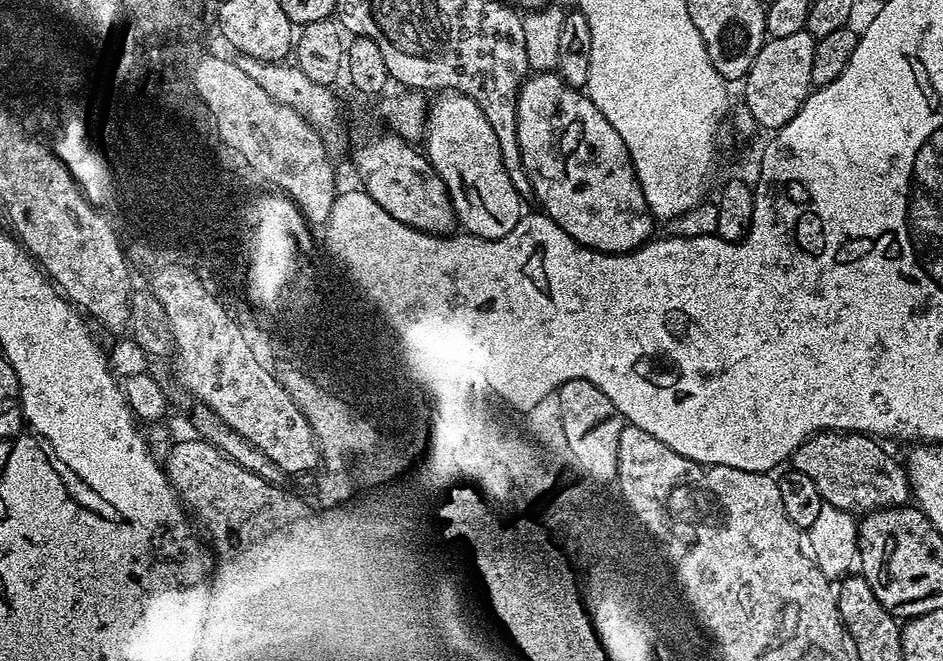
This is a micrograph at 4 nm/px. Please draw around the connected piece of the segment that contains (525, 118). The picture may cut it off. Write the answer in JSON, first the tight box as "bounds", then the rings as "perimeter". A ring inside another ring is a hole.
{"bounds":[516,71,654,252],"perimeter":[[[537,71],[520,85],[516,109],[518,146],[524,172],[532,183],[531,195],[540,199],[544,207],[541,209],[560,224],[566,234],[598,252],[630,252],[653,235],[654,217],[648,210],[628,146],[622,140],[622,134],[600,113],[588,95],[579,88],[572,88],[555,71]]]}

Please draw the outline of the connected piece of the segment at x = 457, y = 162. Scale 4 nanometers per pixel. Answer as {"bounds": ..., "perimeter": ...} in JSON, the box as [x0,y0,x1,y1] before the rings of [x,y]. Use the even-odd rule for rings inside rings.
{"bounds":[426,90,522,240],"perimeter":[[[444,90],[439,93],[440,96],[436,101],[429,103],[426,108],[426,141],[428,140],[428,148],[426,147],[426,155],[434,166],[434,170],[440,172],[441,178],[446,182],[448,189],[452,190],[456,188],[456,176],[460,179],[460,184],[464,187],[464,208],[462,204],[462,228],[465,233],[473,236],[481,236],[484,240],[497,240],[502,238],[506,234],[510,234],[510,230],[514,230],[514,226],[518,226],[520,217],[522,215],[522,209],[520,209],[520,200],[522,200],[522,193],[516,189],[514,182],[510,178],[510,174],[506,170],[504,165],[504,159],[502,158],[502,150],[500,149],[500,143],[498,138],[494,134],[494,126],[490,126],[490,122],[486,122],[486,114],[482,114],[482,110],[478,106],[478,102],[474,102],[469,96],[464,96],[460,92],[453,92],[451,90]]]}

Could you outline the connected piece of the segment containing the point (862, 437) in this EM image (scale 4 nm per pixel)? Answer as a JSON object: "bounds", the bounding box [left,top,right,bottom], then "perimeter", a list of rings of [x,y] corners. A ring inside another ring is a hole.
{"bounds":[806,430,910,506],"perimeter":[[[820,430],[807,441],[806,449],[816,459],[816,468],[828,480],[841,484],[844,488],[853,488],[861,492],[872,506],[902,506],[910,498],[910,479],[905,465],[900,464],[883,448],[881,441],[875,435],[867,432],[851,430]]]}

